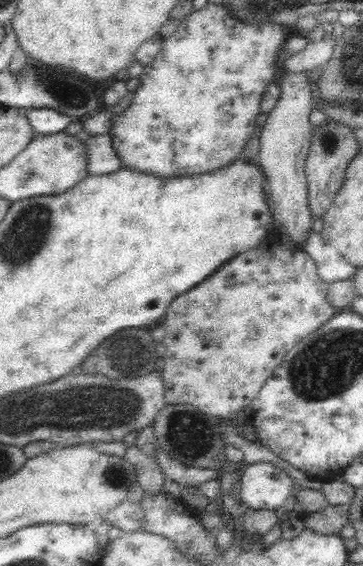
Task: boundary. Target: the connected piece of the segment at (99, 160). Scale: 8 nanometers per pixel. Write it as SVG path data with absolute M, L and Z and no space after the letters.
M109 134L83 136L83 144L87 153L88 176L107 175L122 168L120 158L112 151Z

